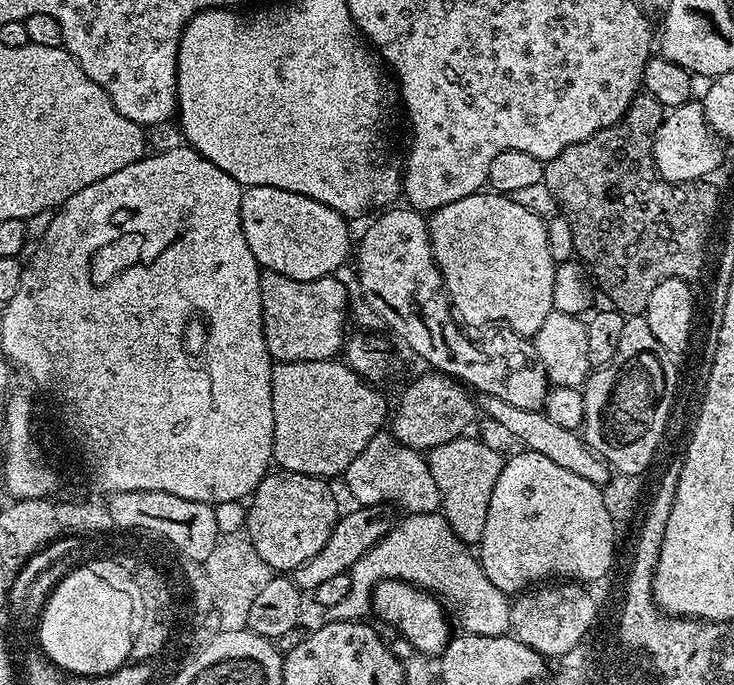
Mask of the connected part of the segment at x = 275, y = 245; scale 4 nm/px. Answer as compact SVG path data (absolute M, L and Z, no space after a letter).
M274 186L245 187L240 194L240 213L246 242L261 269L277 272L295 280L317 280L323 276L339 273L338 270L343 266L344 259L347 256L349 259L350 249L354 244L353 237L352 240L348 237L349 221L339 216L330 206L314 198L306 198L290 190L278 190Z

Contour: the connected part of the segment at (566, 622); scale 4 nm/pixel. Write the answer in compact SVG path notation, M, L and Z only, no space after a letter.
M548 582L543 586L536 586L519 593L511 601L509 610L511 635L545 658L551 658L551 656L561 658L568 651L581 647L584 644L584 635L591 630L592 623L596 620L596 604L592 601L591 594L584 588L587 587L576 582Z

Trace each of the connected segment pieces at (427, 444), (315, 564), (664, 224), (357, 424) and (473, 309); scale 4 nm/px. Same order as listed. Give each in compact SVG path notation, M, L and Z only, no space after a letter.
M424 370L417 380L408 384L408 389L400 396L400 405L395 405L390 416L390 434L397 444L408 448L429 450L451 439L463 437L472 419L478 416L478 404L473 393L453 376L435 370Z
M365 504L353 509L353 512L348 512L345 516L343 513L337 519L336 525L330 530L330 538L326 538L326 546L322 546L322 550L318 550L314 558L302 562L302 566L291 572L290 579L301 594L315 593L322 582L327 582L338 574L348 574L354 562L362 558L394 525L394 517L388 513L391 511L383 504Z
M638 94L632 105L610 126L590 134L574 146L566 146L562 154L544 165L543 184L554 194L559 215L570 222L570 234L574 234L574 253L587 275L600 287L611 307L623 316L643 316L650 302L650 294L658 282L678 278L696 282L705 275L700 269L701 249L712 222L716 196L712 188L683 190L680 184L663 180L656 171L652 157L654 134L663 122L666 109L649 94Z
M336 358L273 363L273 461L285 472L339 477L369 442L381 435L380 427L389 419L390 404L388 408L380 392Z
M481 190L458 202L450 202L450 206L442 206L431 213L427 222L432 257L440 267L451 311L465 325L497 323L511 328L519 336L535 337L542 322L554 311L552 299L557 265L550 258L550 246L546 243L547 223L538 214L526 210L526 206L518 206L511 195L491 190Z

